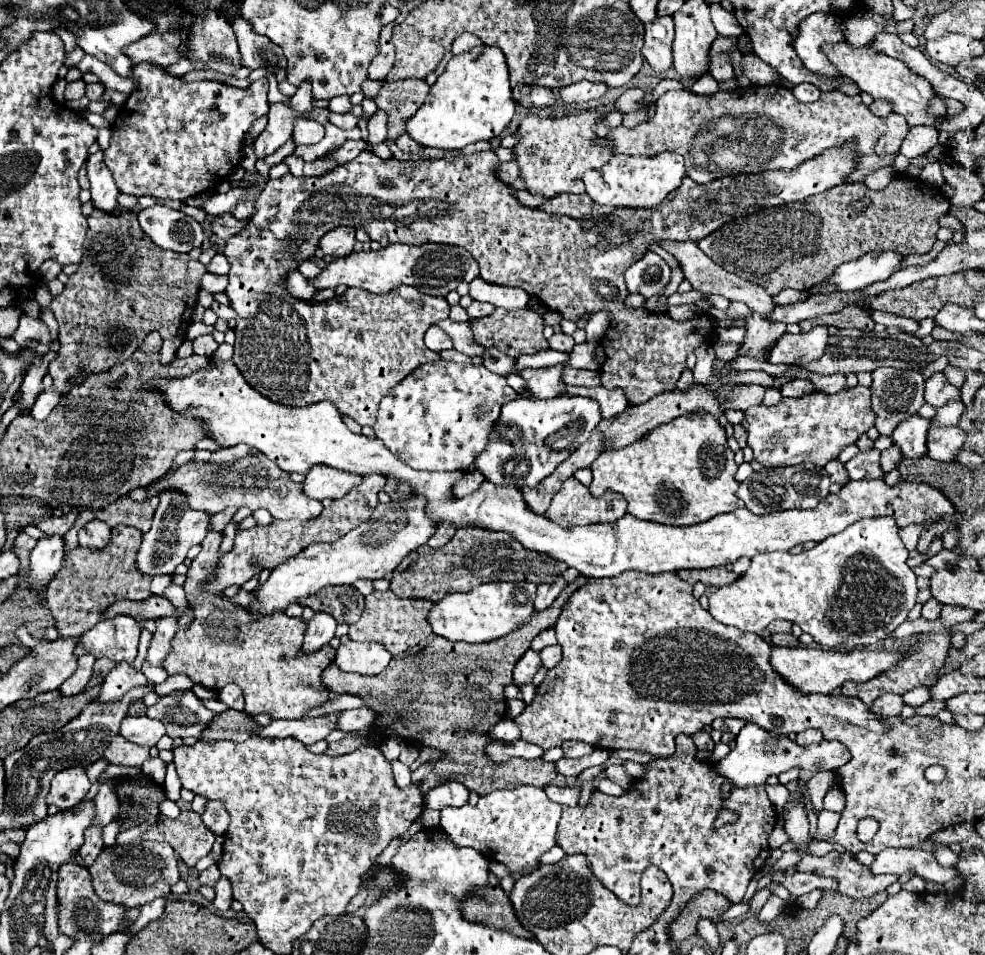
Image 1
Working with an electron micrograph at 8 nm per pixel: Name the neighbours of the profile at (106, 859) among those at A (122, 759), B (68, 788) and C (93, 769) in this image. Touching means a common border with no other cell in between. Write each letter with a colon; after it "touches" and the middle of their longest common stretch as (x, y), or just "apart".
A: apart
B: apart
C: apart

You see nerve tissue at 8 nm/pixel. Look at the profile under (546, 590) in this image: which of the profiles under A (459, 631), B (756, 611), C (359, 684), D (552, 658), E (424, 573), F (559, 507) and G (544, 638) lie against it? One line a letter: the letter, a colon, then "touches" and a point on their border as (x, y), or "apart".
A: touches (534, 598)
B: apart
C: touches (553, 600)
D: apart
E: touches (549, 582)
F: apart
G: apart

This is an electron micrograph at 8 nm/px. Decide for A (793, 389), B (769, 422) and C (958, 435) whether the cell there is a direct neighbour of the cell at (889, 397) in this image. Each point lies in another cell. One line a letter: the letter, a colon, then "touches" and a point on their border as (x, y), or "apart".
A: apart
B: touches (871, 406)
C: apart

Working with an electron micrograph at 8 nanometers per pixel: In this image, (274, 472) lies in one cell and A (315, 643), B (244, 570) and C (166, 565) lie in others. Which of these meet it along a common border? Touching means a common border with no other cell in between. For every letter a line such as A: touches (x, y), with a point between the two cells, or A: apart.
A: apart
B: touches (301, 520)
C: touches (186, 500)

